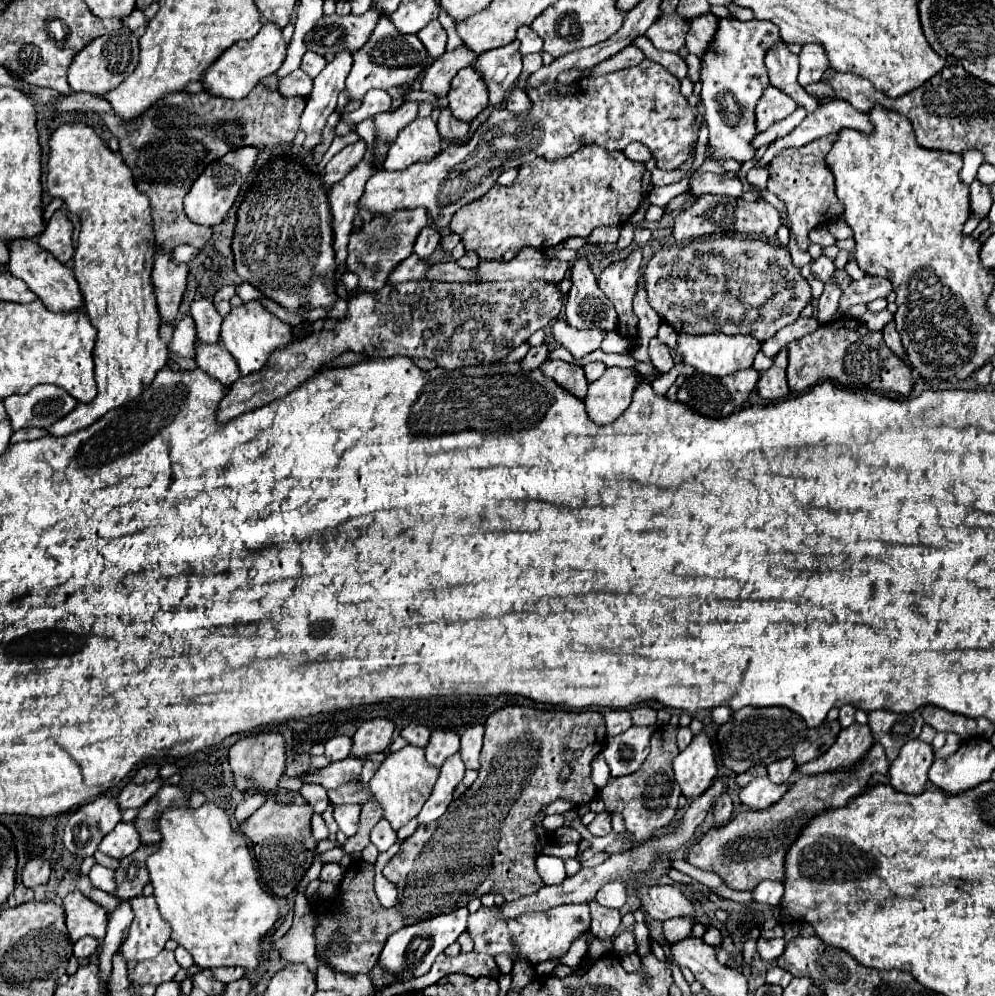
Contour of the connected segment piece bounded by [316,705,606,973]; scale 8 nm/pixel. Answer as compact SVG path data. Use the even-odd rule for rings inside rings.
M514 705L514 707L502 707L502 709L494 711L492 715L488 715L488 719L486 719L486 733L484 733L484 747L482 747L482 755L480 755L480 769L478 769L476 781L466 789L466 793L464 793L462 797L458 797L458 799L454 799L454 801L450 803L448 811L446 811L440 819L436 819L434 823L428 823L428 825L420 825L420 827L414 831L414 835L410 835L406 841L402 841L400 851L390 859L390 865L384 867L384 877L386 877L388 881L392 881L392 883L398 887L398 903L396 903L396 907L394 907L394 909L384 909L384 907L378 903L376 893L374 893L374 869L372 869L372 865L370 865L370 863L362 863L362 859L354 859L352 865L350 865L350 867L346 869L346 873L344 873L344 879L342 879L340 891L338 891L338 897L334 899L334 903L342 903L342 905L344 905L346 913L334 915L334 913L330 911L330 905L332 905L330 901L322 901L320 905L316 905L316 911L318 911L318 917L320 917L320 925L316 927L316 939L318 939L316 955L322 955L322 959L324 959L326 963L330 963L332 967L338 967L338 971L346 971L346 973L370 973L372 967L378 963L378 957L380 957L380 951L382 951L386 939L388 939L392 933L396 933L398 929L406 927L406 925L414 925L414 923L424 921L424 919L428 919L428 917L434 917L434 915L438 915L438 913L448 913L448 911L454 911L454 909L458 909L458 907L466 907L474 897L482 897L482 895L486 895L486 893L502 893L504 899L510 901L510 899L518 899L518 897L522 897L522 895L530 895L530 893L538 891L540 887L544 887L544 883L542 883L542 879L540 879L540 875L538 875L538 871L536 871L536 857L542 855L544 847L548 845L548 831L546 831L544 825L542 825L542 815L540 815L540 811L542 811L546 805L550 805L552 801L556 801L558 797L564 797L564 799L572 801L574 805L580 805L580 803L582 803L582 783L584 783L584 803L588 803L588 801L592 801L592 799L596 797L596 787L594 787L594 783L592 783L592 779L590 779L590 761L592 761L594 755L598 755L598 753L602 751L602 745L600 745L598 739L596 739L596 729L598 729L598 733L606 733L604 717L602 717L602 713L598 713L598 711L582 711L582 713L574 713L574 711L538 711L538 709L534 709L534 707L518 707L518 705ZM578 749L582 751L580 759L572 759ZM566 755L570 757L568 761L570 761L570 767L572 767L572 775L570 775L570 779L564 783L564 781L558 779L558 773L560 773L560 769L562 769L562 765L564 765L564 757L566 757Z

